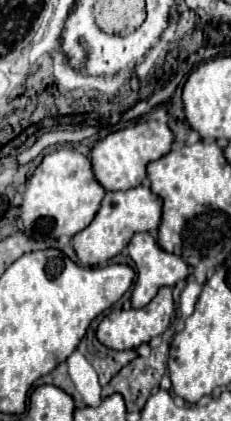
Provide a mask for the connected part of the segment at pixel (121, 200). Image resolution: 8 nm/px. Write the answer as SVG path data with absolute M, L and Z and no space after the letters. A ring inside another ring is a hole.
M148 180L124 192L106 192L100 210L96 212L96 218L72 238L74 252L84 266L106 264L112 256L120 254L126 248L126 244L136 232L154 232L160 224L160 218L162 218L162 202L150 190Z

